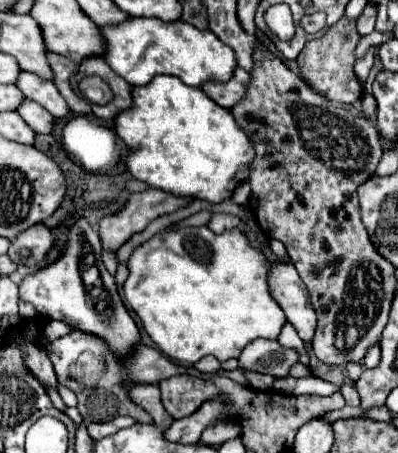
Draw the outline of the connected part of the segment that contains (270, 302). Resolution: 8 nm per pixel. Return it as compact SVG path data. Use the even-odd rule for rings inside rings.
M208 227L160 231L134 249L128 269L130 275L124 283L124 297L140 317L150 339L174 361L194 365L206 355L214 355L220 363L238 359L242 349L258 337L276 341L286 323L284 311L274 301L268 287L270 263L258 249L254 249L246 233L240 229L228 229L220 235L214 235Z

